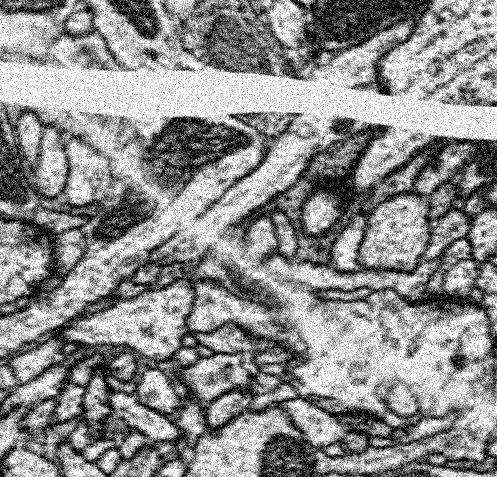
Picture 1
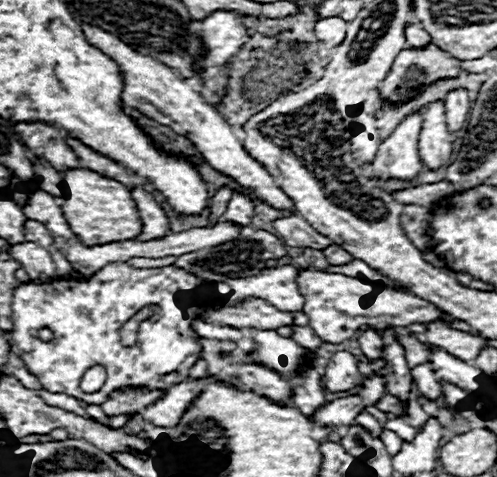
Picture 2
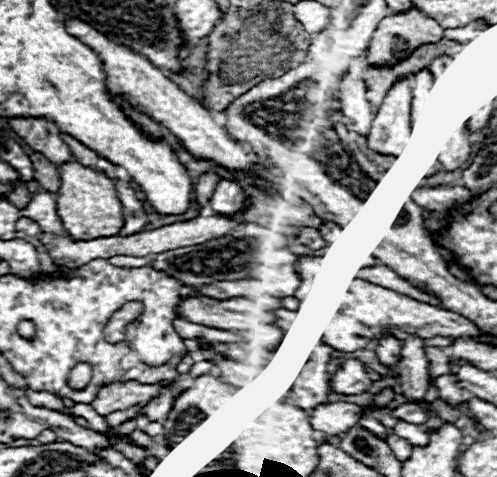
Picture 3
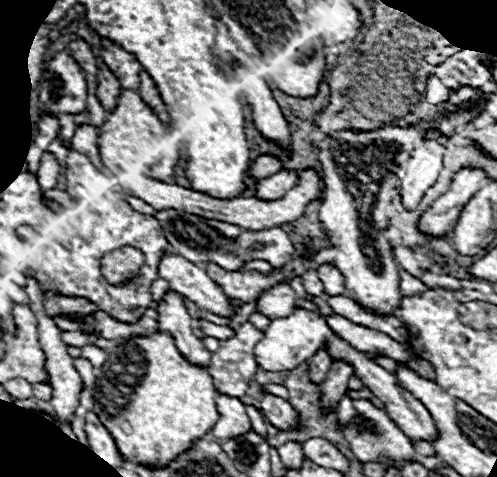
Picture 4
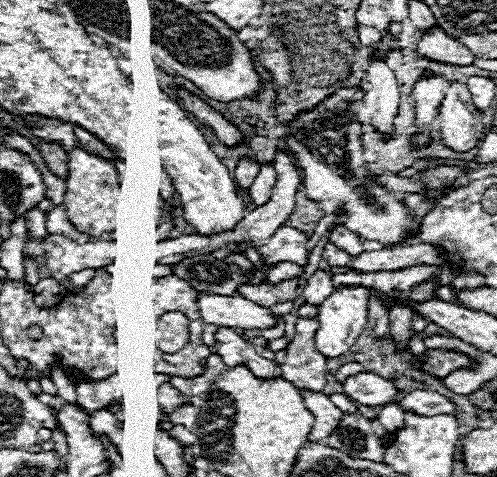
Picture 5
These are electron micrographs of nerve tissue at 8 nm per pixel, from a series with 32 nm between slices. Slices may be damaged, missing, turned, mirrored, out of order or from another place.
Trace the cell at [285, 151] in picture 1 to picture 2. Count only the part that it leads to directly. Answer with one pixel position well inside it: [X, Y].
[153, 90]

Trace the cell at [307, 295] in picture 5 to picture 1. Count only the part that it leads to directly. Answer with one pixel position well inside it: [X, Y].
[418, 348]

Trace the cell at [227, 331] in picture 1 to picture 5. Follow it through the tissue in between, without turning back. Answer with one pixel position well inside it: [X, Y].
[224, 311]

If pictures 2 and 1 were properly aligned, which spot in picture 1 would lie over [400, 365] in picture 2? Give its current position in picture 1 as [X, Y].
[94, 384]

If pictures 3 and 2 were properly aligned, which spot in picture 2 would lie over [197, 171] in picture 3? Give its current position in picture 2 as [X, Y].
[216, 180]

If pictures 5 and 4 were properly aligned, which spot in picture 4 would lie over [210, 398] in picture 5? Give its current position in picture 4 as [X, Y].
[127, 347]

